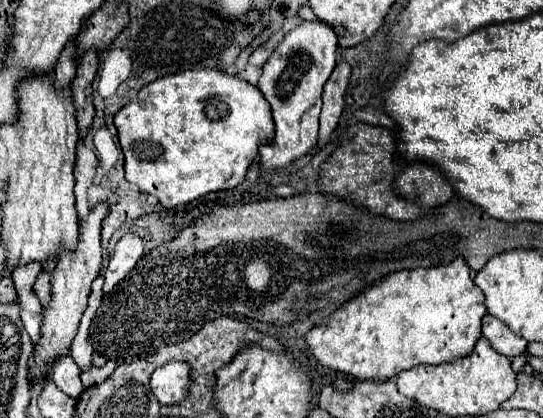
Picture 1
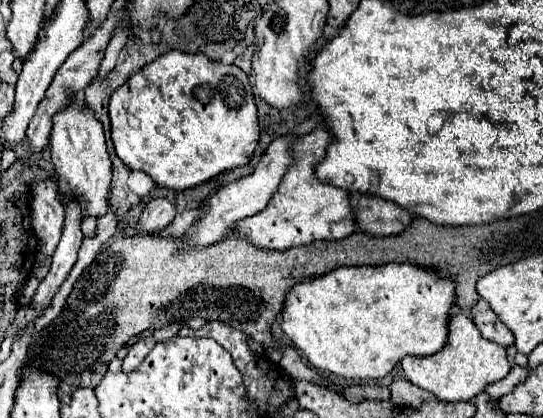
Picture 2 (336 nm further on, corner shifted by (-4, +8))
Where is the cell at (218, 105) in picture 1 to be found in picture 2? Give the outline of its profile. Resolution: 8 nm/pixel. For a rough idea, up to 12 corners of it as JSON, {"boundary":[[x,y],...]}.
{"boundary":[[171,50],[109,102],[117,156],[187,190],[249,164],[247,74]]}

